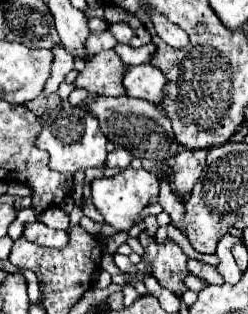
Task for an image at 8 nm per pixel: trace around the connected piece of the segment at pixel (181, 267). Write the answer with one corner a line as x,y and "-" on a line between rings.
142,232
138,236
144,254
142,260
138,264
132,264
128,256
118,256
114,254
114,264
120,268
120,272
142,272
142,274
152,274
160,286
168,288
170,292
182,296
182,292
186,290
186,286
182,284
184,274
188,272
186,268
186,254
180,250
178,244
174,244
172,240
168,240
164,246
156,244
146,232

